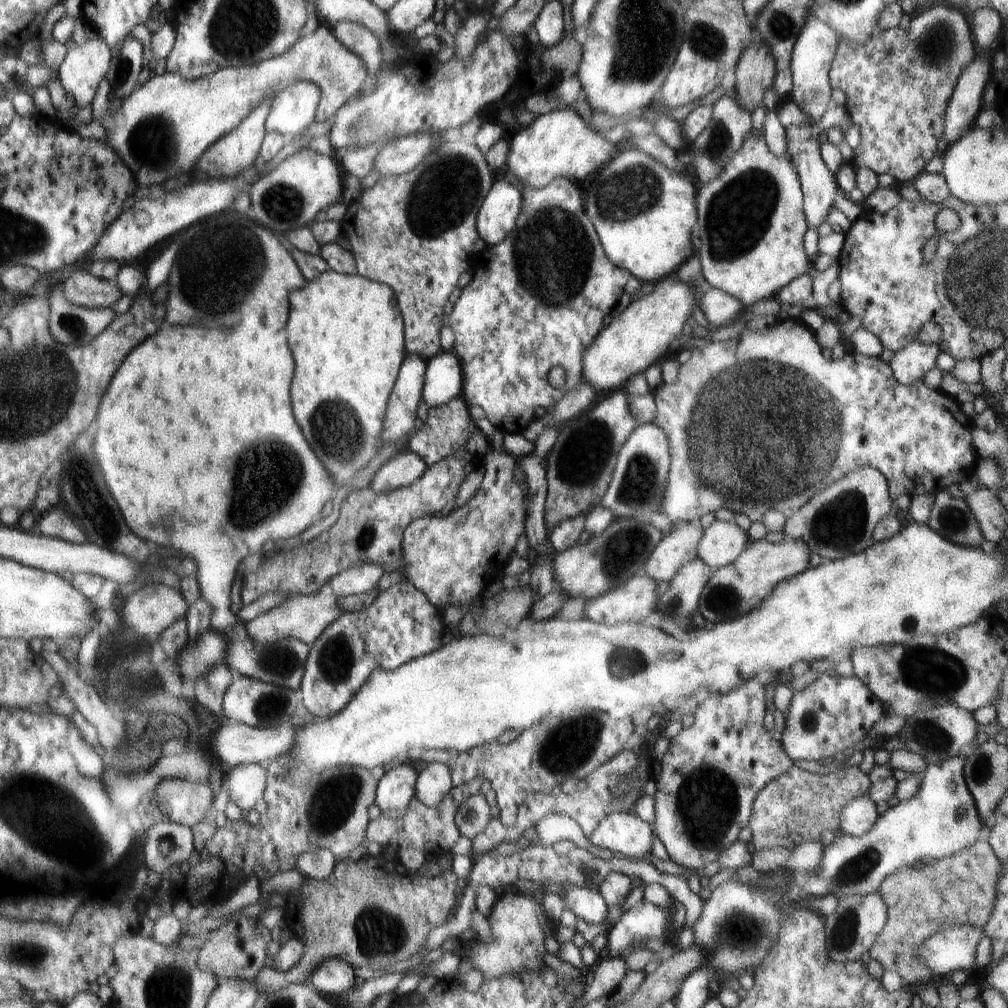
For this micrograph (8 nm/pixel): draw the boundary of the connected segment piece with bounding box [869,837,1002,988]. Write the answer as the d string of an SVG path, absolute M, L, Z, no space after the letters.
M981 837L972 846L961 850L958 854L939 858L932 866L926 864L918 864L914 867L908 866L908 868L888 876L879 888L882 902L886 904L887 920L882 932L869 950L870 958L880 962L880 966L884 970L896 972L902 978L902 985L905 988L912 984L918 984L918 982L927 984L932 972L918 958L920 946L932 934L946 928L962 926L964 923L984 928L988 924L990 916L992 916L1000 868L1002 868L1002 863L996 858L990 843L985 837Z

